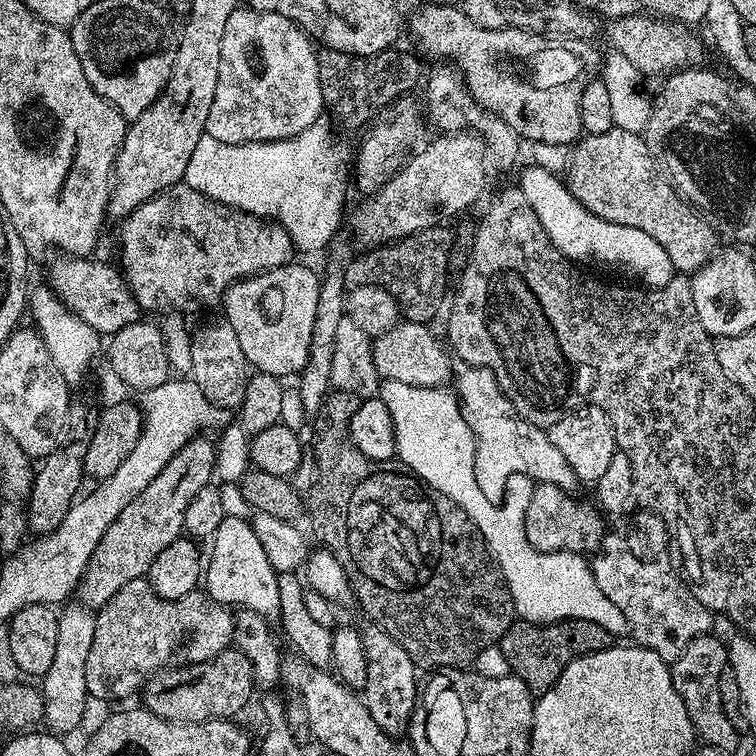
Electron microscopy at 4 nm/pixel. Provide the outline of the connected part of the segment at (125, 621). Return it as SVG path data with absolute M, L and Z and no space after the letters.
M147 579L126 582L106 606L96 612L94 642L86 657L86 690L93 701L120 700L132 691L143 689L144 681L165 668L178 668L212 660L220 652L229 651L236 635L234 612L229 605L220 604L204 590L186 594L186 598L167 600L156 593Z

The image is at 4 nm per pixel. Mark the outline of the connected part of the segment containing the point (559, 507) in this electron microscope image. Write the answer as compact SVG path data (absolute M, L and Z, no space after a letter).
M537 483L533 487L530 506L526 510L526 518L524 519L524 533L528 535L528 543L534 545L539 552L595 553L604 543L606 535L606 529L604 529L605 517L599 511L593 510L591 512L590 509L583 508L578 501L571 500L568 496L571 495L565 489L550 483Z

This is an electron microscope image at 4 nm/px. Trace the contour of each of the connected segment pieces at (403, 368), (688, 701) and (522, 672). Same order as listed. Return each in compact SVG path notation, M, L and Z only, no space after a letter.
M397 322L390 331L375 337L372 353L381 381L393 380L412 386L434 388L444 386L447 380L449 383L453 379L453 357L443 343L440 345L436 341L436 336L430 329L432 328L428 324Z
M711 634L694 638L678 659L671 661L674 690L678 690L678 698L682 698L682 706L686 706L686 714L690 714L690 722L696 728L696 735L704 744L712 744L715 748L731 750L736 744L738 733L730 718L726 718L726 710L722 710L722 690L718 690L718 682L722 678L722 670L729 667L729 645Z
M516 619L502 634L499 646L509 662L511 675L516 676L534 694L550 690L550 686L578 658L613 647L614 637L610 630L589 620L555 620L552 624L538 624L535 619Z

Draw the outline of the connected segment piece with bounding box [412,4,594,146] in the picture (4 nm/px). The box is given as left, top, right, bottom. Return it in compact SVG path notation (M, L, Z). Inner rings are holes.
M428 4L424 8L424 20L416 20L412 24L412 36L419 51L425 57L433 56L436 60L453 60L458 71L464 75L462 84L473 100L492 115L502 118L506 126L515 130L517 136L528 140L541 140L544 144L568 144L572 146L582 136L582 114L580 113L580 95L585 81L576 77L576 72L585 75L591 69L594 60L579 44L568 44L568 48L560 48L560 44L548 44L552 38L539 32L527 32L524 28L506 27L502 30L482 30L462 14L458 6L452 8L448 4ZM508 36L516 36L512 44L508 44Z

